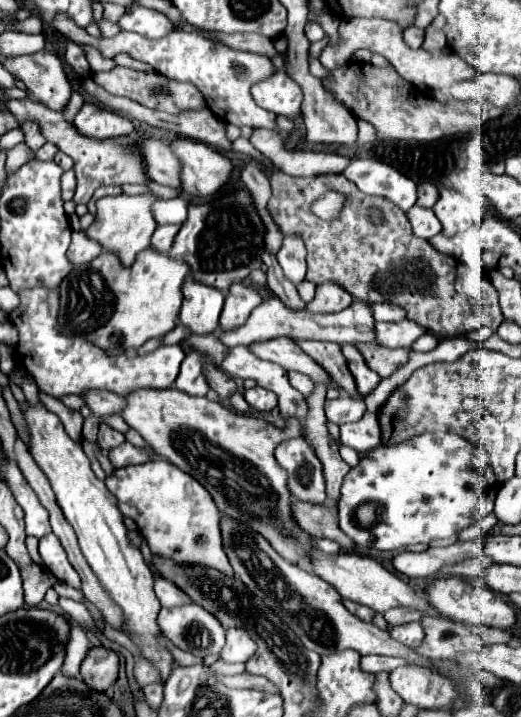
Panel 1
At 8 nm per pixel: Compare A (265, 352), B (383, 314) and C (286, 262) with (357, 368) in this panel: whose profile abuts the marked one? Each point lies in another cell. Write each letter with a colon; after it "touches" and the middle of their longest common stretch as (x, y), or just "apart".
A: apart
B: apart
C: apart

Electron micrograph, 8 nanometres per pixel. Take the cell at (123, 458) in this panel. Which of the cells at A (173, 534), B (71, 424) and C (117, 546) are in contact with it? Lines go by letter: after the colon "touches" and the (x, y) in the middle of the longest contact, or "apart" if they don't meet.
A: touches (132, 464)
B: apart
C: apart

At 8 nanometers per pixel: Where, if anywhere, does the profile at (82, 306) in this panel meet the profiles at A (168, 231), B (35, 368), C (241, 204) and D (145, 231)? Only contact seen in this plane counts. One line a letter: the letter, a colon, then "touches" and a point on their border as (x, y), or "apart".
A: touches (158, 250)
B: touches (69, 335)
C: touches (182, 261)
D: touches (121, 261)

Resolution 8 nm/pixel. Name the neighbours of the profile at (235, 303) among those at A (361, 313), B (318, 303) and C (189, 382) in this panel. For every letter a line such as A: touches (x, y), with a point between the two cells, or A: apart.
A: touches (246, 320)
B: apart
C: apart

